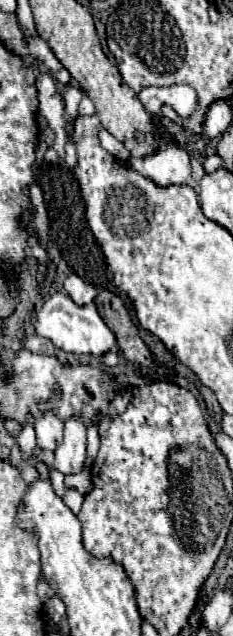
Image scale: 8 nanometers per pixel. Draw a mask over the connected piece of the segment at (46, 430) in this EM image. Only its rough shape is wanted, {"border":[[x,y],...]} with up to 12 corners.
{"border":[[45,411],[35,423],[37,445],[55,451],[63,437],[63,421]]}

